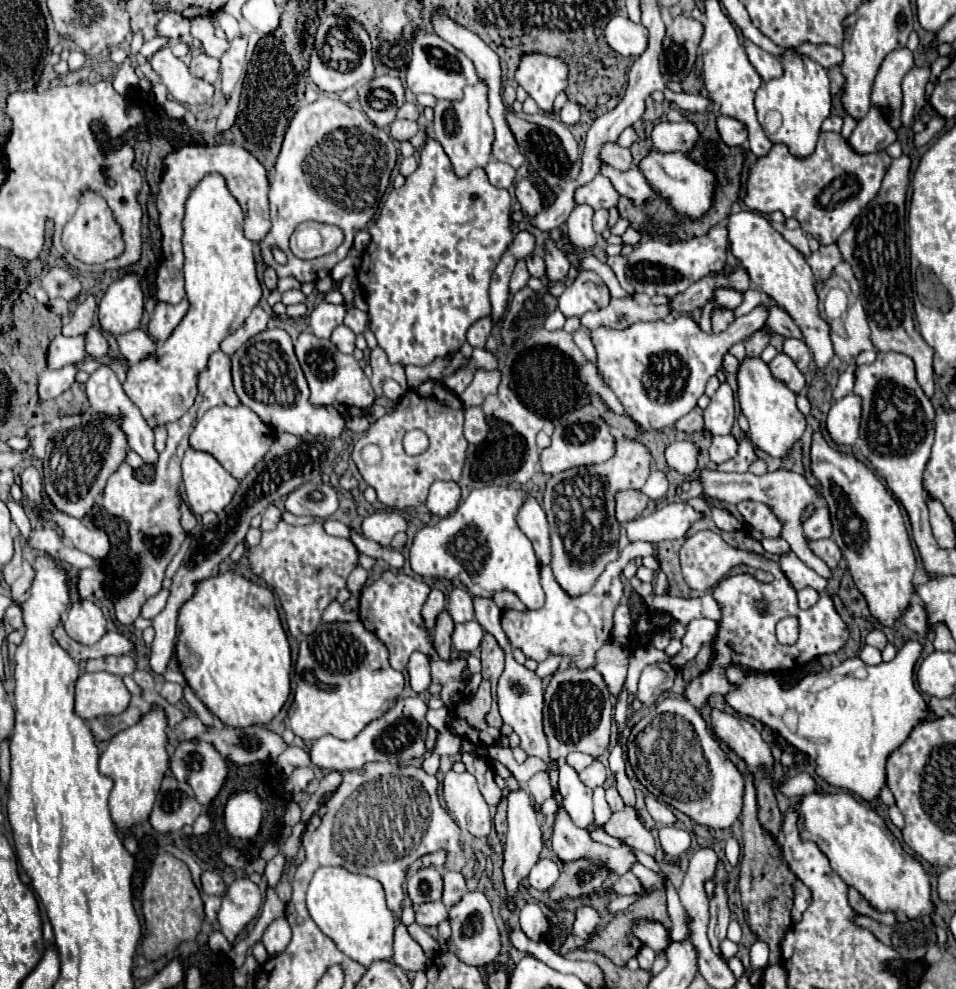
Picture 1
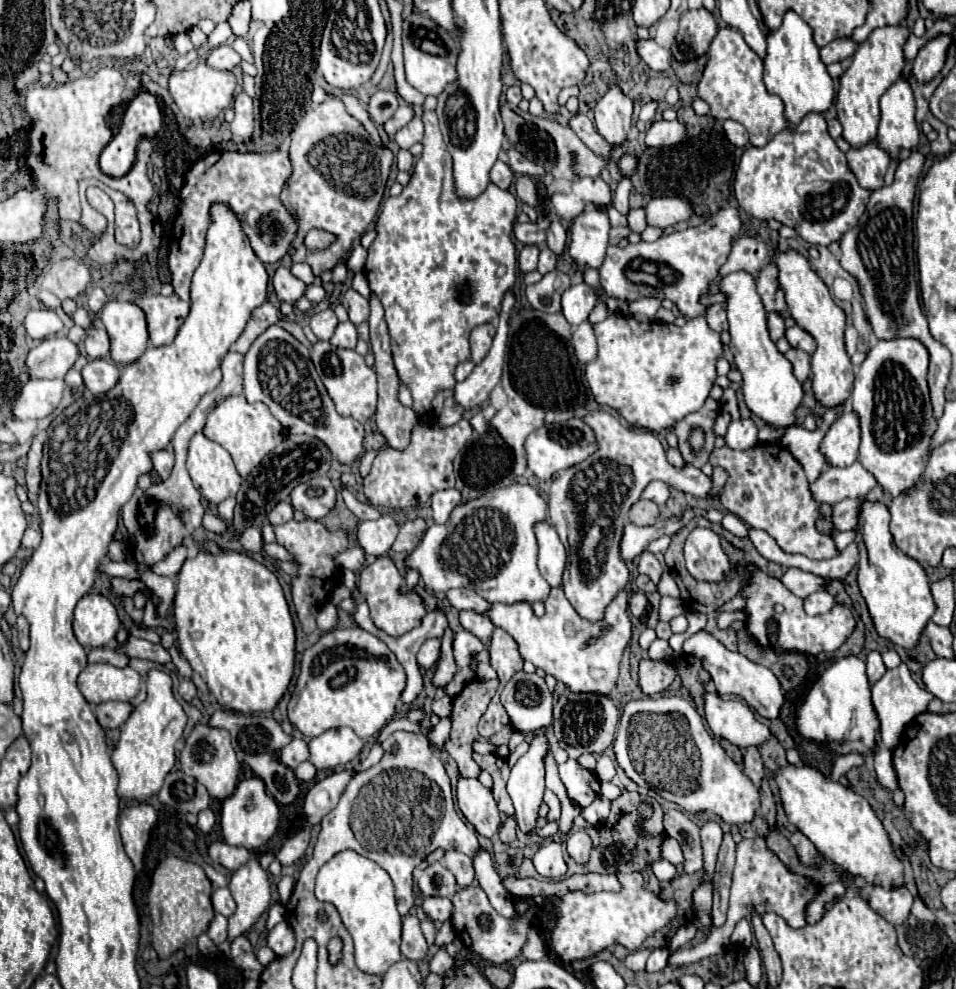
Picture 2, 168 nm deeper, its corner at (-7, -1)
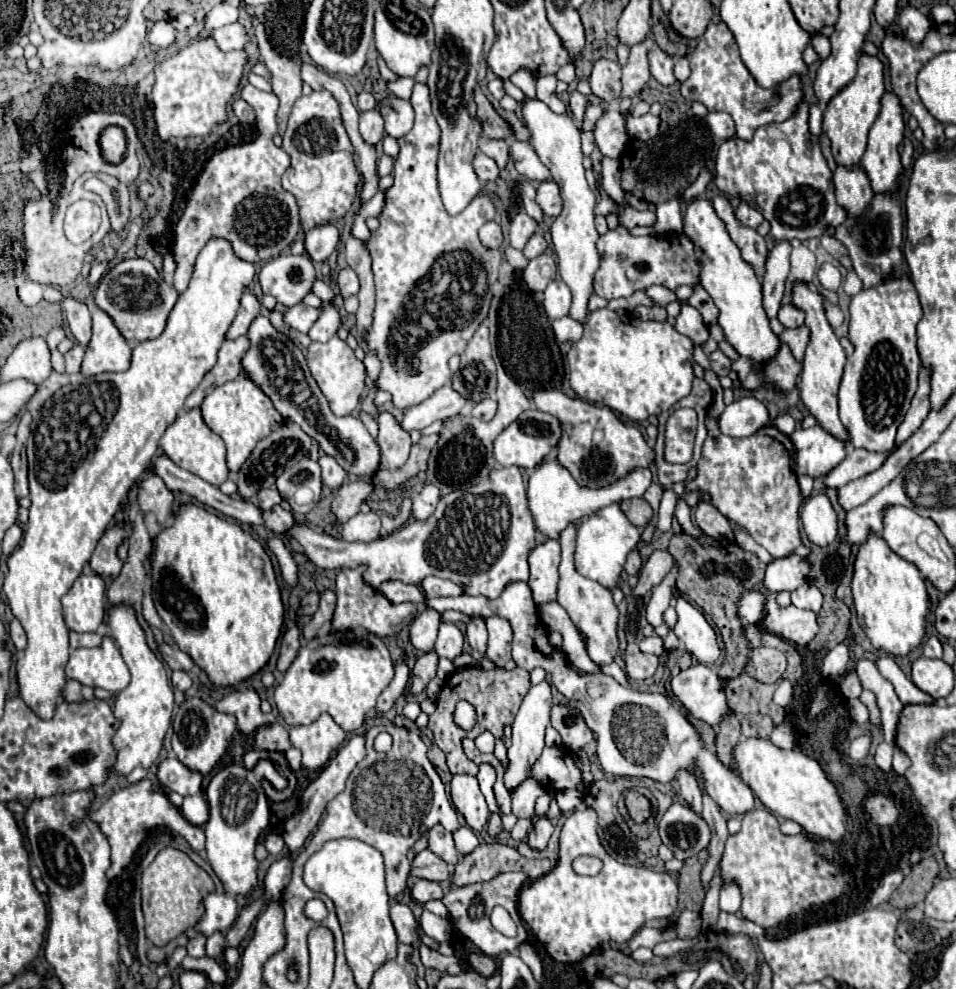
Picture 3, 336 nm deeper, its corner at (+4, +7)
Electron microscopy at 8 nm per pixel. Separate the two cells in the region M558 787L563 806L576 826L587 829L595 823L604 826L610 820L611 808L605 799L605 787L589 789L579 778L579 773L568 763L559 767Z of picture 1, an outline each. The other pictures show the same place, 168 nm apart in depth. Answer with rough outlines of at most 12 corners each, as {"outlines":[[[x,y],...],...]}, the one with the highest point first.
{"outlines":[[[568,763],[559,767],[563,806],[576,826],[594,824],[593,790]],[[605,787],[593,789],[594,823],[604,826],[611,808],[605,799]]]}

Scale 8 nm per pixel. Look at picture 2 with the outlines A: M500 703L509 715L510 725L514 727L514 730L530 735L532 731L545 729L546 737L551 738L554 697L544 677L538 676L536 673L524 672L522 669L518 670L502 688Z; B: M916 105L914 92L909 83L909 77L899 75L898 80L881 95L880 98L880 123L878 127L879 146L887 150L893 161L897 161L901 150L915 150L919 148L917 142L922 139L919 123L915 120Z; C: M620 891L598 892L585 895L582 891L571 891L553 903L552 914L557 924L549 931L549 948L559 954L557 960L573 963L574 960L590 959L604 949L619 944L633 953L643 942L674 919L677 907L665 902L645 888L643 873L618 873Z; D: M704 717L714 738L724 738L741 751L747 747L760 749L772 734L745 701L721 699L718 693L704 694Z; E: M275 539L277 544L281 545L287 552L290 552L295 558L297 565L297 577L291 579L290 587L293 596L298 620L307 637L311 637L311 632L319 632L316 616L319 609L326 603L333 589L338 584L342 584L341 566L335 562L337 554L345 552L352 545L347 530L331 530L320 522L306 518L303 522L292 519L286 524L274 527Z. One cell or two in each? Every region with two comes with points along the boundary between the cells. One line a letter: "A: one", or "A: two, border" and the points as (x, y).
A: one
B: one
C: one
D: one
E: one

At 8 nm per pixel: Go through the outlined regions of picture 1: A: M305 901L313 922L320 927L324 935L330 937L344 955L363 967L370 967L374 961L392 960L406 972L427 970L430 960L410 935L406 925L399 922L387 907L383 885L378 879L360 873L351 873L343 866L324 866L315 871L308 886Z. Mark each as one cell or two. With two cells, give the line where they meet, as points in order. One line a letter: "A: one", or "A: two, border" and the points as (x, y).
A: two, border (398, 920), (392, 935), (391, 959)

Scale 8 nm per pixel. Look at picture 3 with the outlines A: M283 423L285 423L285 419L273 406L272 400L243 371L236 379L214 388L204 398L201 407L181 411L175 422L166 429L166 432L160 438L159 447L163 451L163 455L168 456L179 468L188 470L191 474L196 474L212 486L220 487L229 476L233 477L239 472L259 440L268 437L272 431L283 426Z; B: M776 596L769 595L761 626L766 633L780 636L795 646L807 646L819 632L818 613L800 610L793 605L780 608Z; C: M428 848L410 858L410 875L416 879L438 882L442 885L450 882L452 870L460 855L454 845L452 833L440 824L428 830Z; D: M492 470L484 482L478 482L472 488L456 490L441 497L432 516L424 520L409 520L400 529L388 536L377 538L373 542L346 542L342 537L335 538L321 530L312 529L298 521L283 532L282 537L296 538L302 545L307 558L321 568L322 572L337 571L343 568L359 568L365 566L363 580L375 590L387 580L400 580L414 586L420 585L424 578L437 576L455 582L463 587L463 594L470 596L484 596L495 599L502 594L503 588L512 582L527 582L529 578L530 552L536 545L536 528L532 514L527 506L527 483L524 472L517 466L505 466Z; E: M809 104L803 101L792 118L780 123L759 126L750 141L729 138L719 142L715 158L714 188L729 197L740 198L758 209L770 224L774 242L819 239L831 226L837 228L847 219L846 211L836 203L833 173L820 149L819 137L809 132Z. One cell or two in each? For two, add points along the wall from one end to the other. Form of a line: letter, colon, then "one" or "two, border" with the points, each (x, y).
A: two, border (201, 407), (200, 413), (203, 421), (225, 445), (226, 465), (230, 475)
B: one
C: two, border (427, 848), (438, 855), (450, 869)
D: one
E: one

